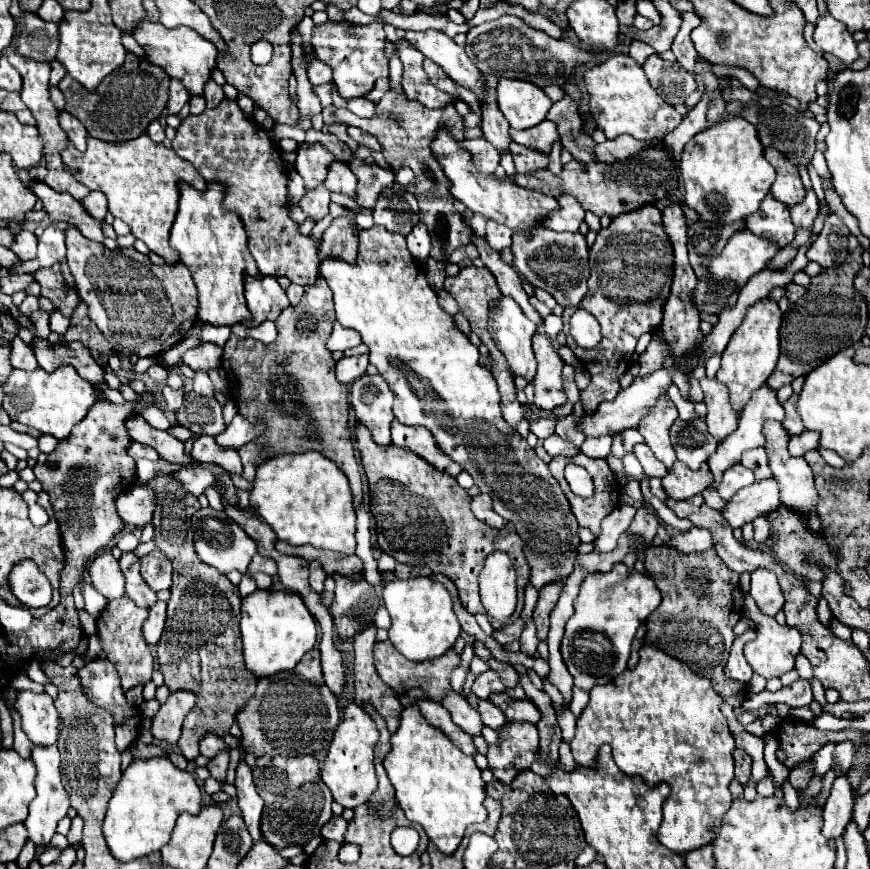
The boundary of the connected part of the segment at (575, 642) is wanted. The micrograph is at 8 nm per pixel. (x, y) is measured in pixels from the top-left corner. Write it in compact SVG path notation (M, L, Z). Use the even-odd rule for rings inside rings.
M624 563L608 573L588 575L574 601L574 615L566 623L562 655L564 663L574 677L574 685L590 691L594 685L606 685L618 677L628 663L630 645L636 629L660 605L662 595L646 573L638 573Z

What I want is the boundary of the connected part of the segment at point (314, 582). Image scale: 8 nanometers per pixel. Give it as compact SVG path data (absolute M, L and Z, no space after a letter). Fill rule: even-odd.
M310 561L310 589L316 593L322 593L324 579L326 579L326 573L324 573L322 565L318 561Z

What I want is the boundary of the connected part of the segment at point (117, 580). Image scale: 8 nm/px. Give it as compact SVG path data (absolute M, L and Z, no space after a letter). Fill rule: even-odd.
M110 551L100 553L92 561L88 573L94 589L102 593L108 601L124 597L124 575L118 567L118 559Z

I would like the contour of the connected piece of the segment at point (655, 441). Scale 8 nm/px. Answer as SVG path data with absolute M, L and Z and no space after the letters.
M662 393L656 405L650 407L648 415L638 425L638 431L646 439L648 447L668 469L672 469L672 465L676 463L676 455L674 455L670 435L668 435L668 429L676 419L678 419L676 405L670 401L666 393Z

